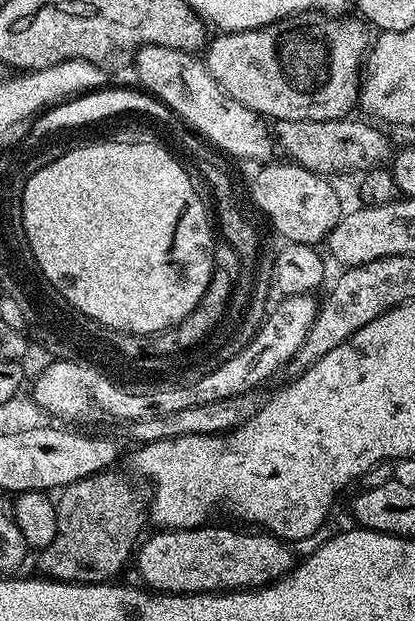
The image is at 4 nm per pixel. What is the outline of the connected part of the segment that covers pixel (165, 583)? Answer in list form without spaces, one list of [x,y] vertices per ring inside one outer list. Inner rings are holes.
[[[214,526],[158,529],[155,530],[155,535],[147,534],[136,551],[138,575],[146,582],[143,584],[155,593],[167,595],[213,595],[228,591],[249,591],[256,587],[264,587],[267,583],[276,582],[283,575],[288,575],[291,567],[295,566],[296,555],[291,544],[279,539],[276,535],[255,533],[250,529],[233,531],[230,527]]]

